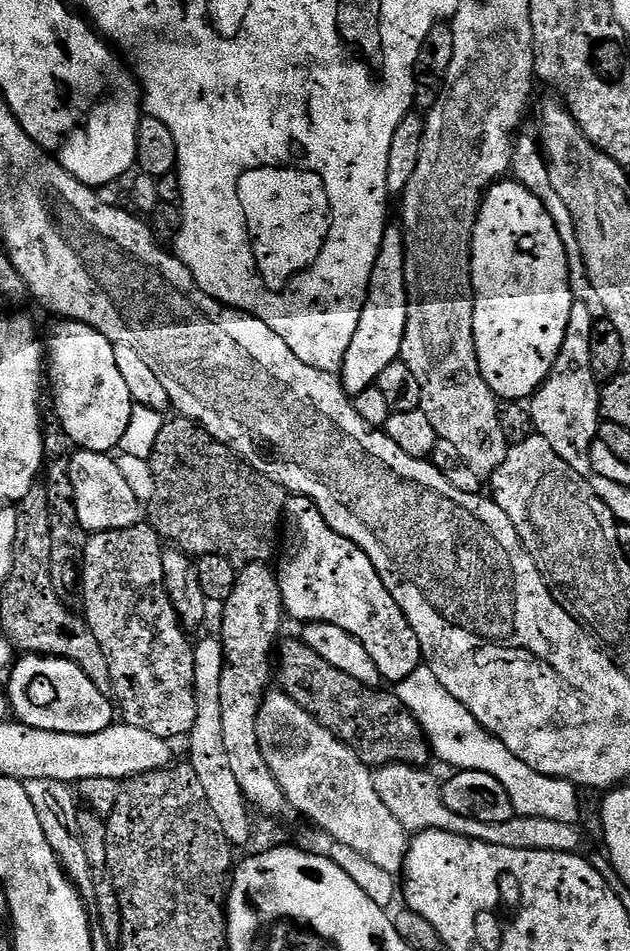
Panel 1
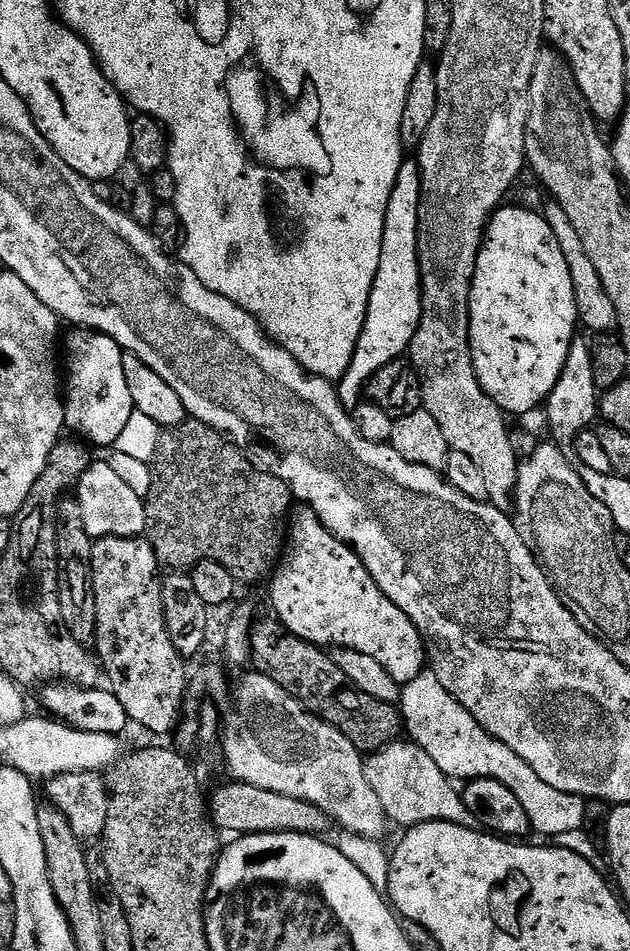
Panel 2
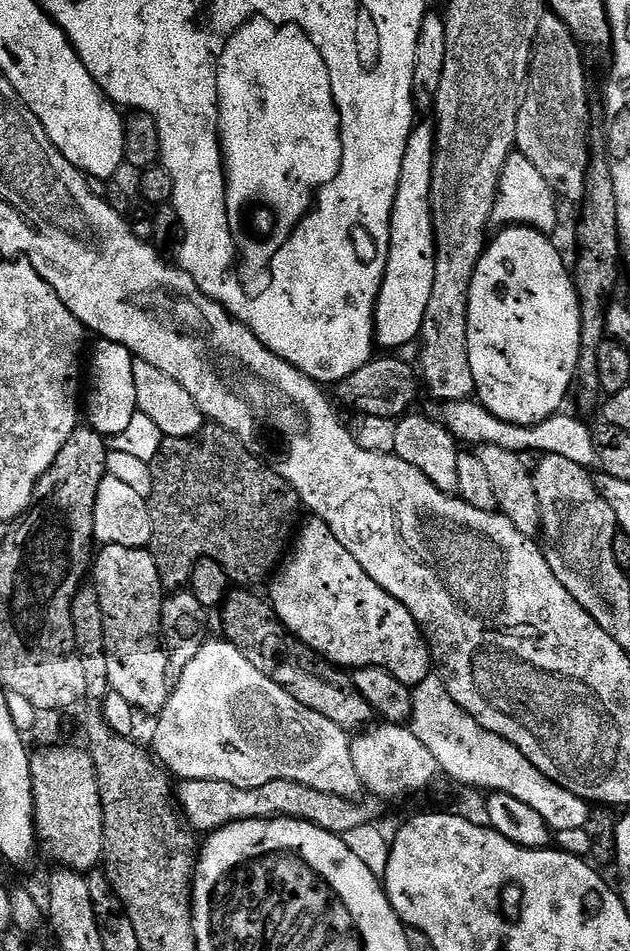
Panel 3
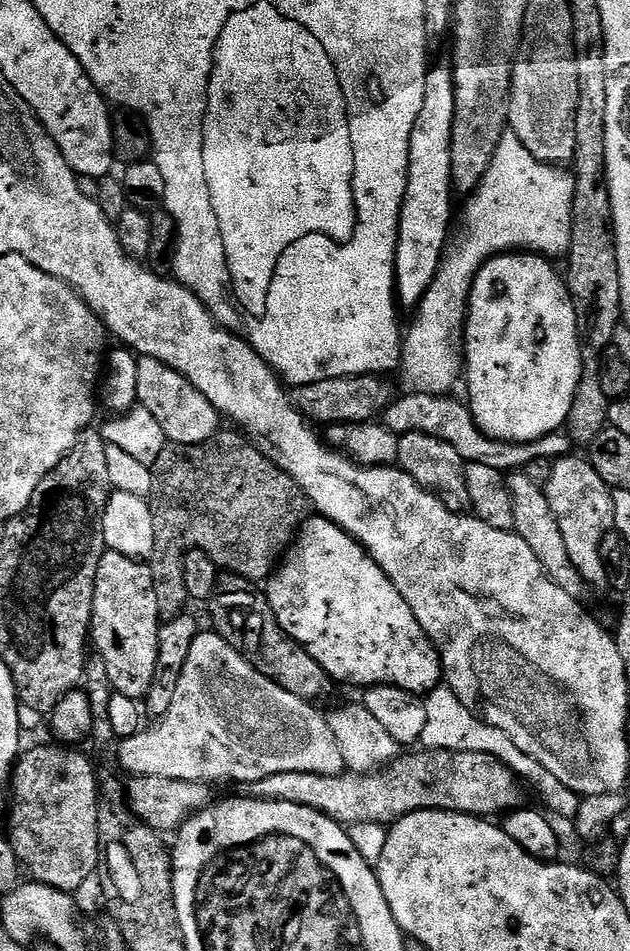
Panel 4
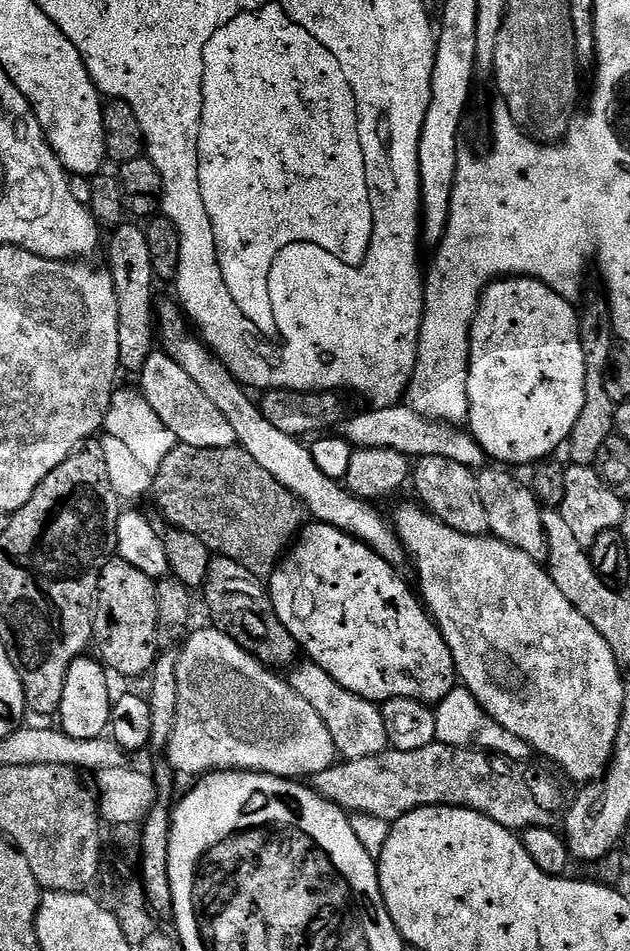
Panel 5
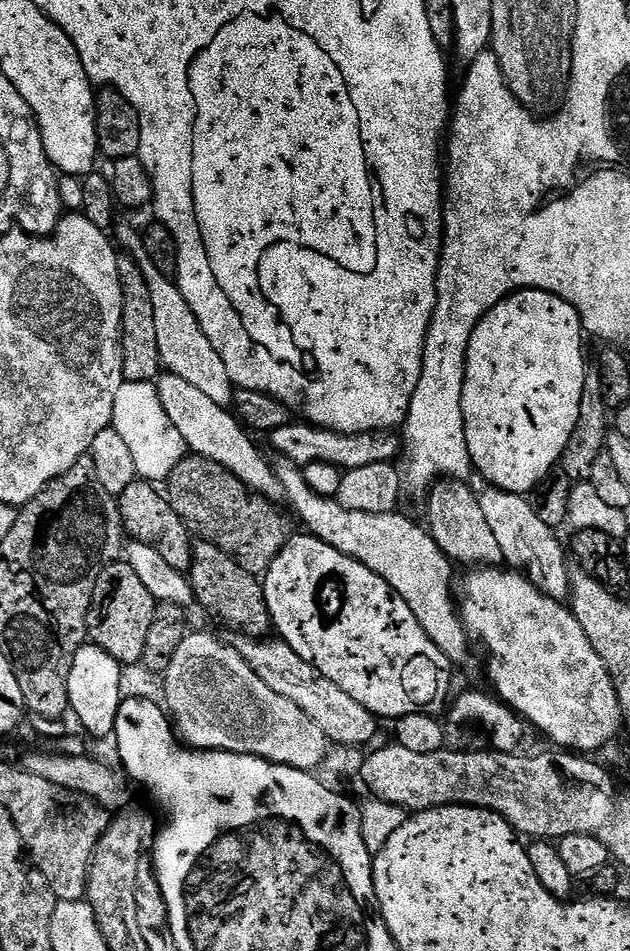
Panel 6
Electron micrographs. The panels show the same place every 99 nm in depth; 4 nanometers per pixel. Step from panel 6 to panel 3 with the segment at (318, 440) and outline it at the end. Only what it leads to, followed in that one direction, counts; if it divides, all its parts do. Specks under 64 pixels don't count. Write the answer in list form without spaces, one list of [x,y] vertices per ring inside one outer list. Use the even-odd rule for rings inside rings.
[[[472,398],[445,400],[437,408],[440,409],[434,413],[435,419],[443,424],[444,429],[461,445],[479,446],[480,448],[498,446],[498,450],[508,450],[510,452],[534,451],[542,457],[567,458],[569,462],[574,462],[578,466],[589,470],[597,467],[592,428],[589,425],[584,425],[579,420],[579,418],[581,419],[579,415],[576,415],[576,417],[557,414],[537,424],[518,426],[517,424],[502,422],[494,414],[490,414],[490,410],[486,410],[483,404]]]

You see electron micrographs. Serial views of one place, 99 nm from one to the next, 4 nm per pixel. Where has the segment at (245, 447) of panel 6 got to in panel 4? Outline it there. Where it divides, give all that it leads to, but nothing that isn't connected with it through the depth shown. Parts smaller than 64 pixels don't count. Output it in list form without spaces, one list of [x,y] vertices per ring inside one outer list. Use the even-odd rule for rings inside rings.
[[[149,356],[138,359],[136,399],[139,407],[150,410],[150,414],[158,418],[158,426],[162,426],[171,443],[201,444],[221,431],[222,417],[214,405],[185,376]]]

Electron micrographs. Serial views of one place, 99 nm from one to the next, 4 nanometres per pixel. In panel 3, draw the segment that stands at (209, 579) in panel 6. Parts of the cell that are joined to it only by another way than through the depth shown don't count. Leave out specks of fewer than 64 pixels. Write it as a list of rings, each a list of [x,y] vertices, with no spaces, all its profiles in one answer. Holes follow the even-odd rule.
[[[229,591],[223,605],[224,632],[223,639],[239,650],[250,662],[270,678],[270,682],[278,682],[286,694],[290,694],[302,706],[322,714],[322,718],[330,718],[334,726],[349,734],[359,733],[373,723],[374,713],[370,702],[358,694],[351,675],[331,664],[322,656],[317,656],[313,648],[307,648],[298,637],[285,628],[282,621],[276,618],[272,605],[267,599],[259,600],[255,591]]]

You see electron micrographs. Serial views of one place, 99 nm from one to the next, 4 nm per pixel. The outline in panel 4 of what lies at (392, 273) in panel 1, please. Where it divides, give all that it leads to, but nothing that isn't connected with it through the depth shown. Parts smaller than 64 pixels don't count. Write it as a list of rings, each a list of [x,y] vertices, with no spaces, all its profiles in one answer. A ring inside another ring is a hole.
[[[433,63],[428,69],[426,78],[426,98],[422,98],[422,114],[418,114],[418,122],[414,122],[414,134],[410,134],[410,166],[408,167],[408,185],[404,195],[404,205],[400,215],[400,233],[398,234],[398,246],[396,247],[396,288],[397,299],[401,305],[404,304],[408,310],[415,309],[420,299],[426,294],[428,287],[434,282],[436,272],[442,267],[442,261],[445,259],[446,251],[444,247],[448,244],[448,231],[452,228],[452,196],[454,189],[452,187],[452,159],[450,158],[450,142],[454,134],[454,110],[456,109],[456,91],[454,90],[454,72],[451,67],[444,64]]]

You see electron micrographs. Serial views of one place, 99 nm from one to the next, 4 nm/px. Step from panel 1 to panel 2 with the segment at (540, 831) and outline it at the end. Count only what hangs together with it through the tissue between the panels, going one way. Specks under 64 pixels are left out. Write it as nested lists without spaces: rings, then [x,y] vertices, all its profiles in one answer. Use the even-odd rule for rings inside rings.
[[[411,742],[388,744],[379,752],[373,752],[364,761],[366,782],[370,782],[370,790],[378,794],[378,802],[382,802],[382,810],[388,815],[393,825],[401,824],[401,829],[413,828],[416,824],[426,822],[450,822],[463,828],[476,828],[474,814],[466,810],[457,785],[422,750]]]

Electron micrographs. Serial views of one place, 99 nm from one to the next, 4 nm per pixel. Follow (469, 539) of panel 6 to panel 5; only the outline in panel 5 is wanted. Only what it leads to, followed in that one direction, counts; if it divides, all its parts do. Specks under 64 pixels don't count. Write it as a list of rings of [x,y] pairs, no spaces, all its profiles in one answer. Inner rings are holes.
[[[422,456],[415,461],[410,472],[411,487],[416,487],[419,503],[432,513],[436,520],[462,534],[482,536],[488,532],[486,509],[478,498],[477,473],[462,466],[462,462],[450,462],[441,456]]]

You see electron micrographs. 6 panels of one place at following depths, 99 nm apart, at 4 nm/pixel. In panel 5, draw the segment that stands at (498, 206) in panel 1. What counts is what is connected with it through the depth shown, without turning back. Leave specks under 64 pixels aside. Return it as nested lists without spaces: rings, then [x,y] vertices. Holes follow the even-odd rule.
[[[509,276],[503,280],[493,280],[484,290],[484,297],[480,299],[480,305],[476,311],[476,317],[470,329],[470,335],[466,341],[468,349],[468,419],[467,431],[472,433],[478,446],[484,451],[489,461],[500,466],[512,466],[508,464],[530,464],[547,461],[555,448],[563,449],[568,436],[574,430],[574,422],[578,422],[578,414],[582,414],[582,406],[586,402],[586,358],[582,354],[582,342],[580,341],[580,317],[573,301],[562,298],[550,290],[541,280],[535,280],[529,276]]]

